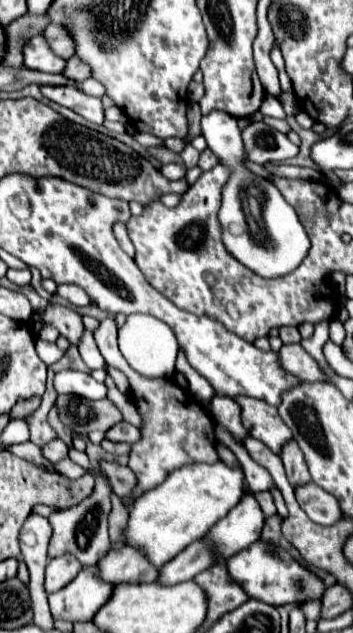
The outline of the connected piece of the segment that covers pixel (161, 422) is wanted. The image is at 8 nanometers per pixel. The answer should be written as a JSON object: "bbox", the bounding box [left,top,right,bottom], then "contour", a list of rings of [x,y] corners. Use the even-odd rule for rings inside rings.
{"bbox":[93,318,219,508],"contour":[[[115,318],[101,320],[99,328],[93,334],[95,334],[95,342],[97,342],[99,352],[105,358],[107,366],[121,370],[129,378],[131,390],[135,396],[135,404],[143,416],[141,440],[137,444],[133,444],[131,456],[129,456],[129,468],[137,476],[137,486],[135,486],[135,494],[131,494],[131,498],[123,498],[123,506],[129,508],[131,502],[135,498],[139,498],[139,494],[159,486],[167,478],[167,474],[181,468],[183,464],[217,462],[219,456],[215,450],[215,434],[213,434],[215,426],[213,426],[211,416],[203,410],[203,406],[189,392],[181,390],[171,378],[145,378],[139,372],[135,372],[119,352]]]}

